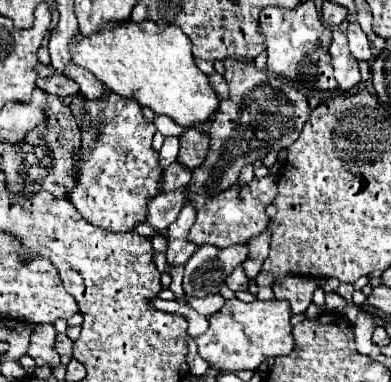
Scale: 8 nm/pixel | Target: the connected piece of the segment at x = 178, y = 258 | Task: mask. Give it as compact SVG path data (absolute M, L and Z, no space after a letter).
M187 204L179 212L177 220L167 228L167 252L165 252L167 264L171 266L185 264L197 250L195 244L187 240L187 230L193 226L193 222L195 222L195 208Z

